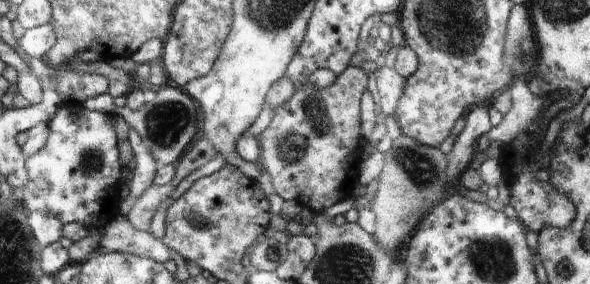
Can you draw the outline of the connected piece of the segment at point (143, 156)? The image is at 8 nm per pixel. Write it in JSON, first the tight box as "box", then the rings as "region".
{"box":[120,127,158,216],"region":[[[132,127],[129,129],[128,139],[131,143],[134,157],[130,167],[130,193],[128,193],[126,200],[122,201],[120,208],[122,216],[127,215],[131,210],[131,205],[144,193],[145,189],[148,189],[153,184],[153,179],[158,169],[152,154],[148,151],[148,147],[144,145],[140,135]]]}

